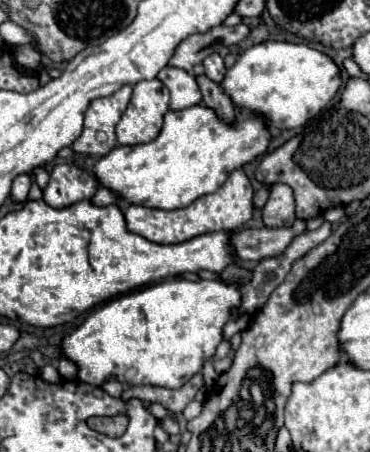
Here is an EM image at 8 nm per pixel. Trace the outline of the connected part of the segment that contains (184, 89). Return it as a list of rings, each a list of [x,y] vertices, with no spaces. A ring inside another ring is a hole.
[[[165,67],[163,71],[159,71],[157,79],[171,93],[171,101],[169,101],[171,109],[187,109],[201,103],[201,91],[191,73],[177,67]]]

